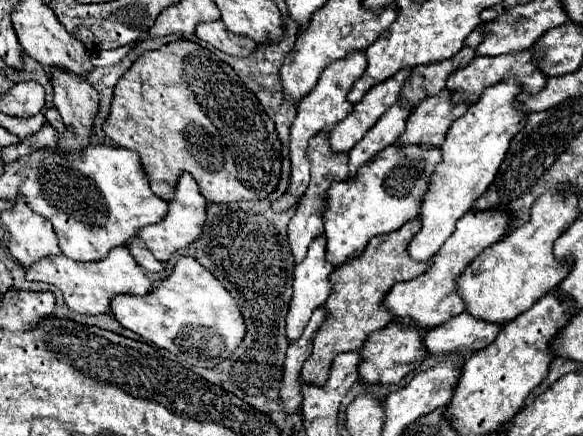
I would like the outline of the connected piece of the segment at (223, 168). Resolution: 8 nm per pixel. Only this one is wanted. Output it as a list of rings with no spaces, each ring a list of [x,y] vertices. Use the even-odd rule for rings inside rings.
[[[182,39],[168,43],[158,51],[144,53],[132,65],[132,69],[116,83],[114,103],[108,121],[104,123],[104,133],[114,145],[140,153],[142,167],[150,177],[150,187],[164,201],[172,201],[182,173],[190,173],[196,179],[208,203],[258,201],[266,199],[278,187],[282,155],[274,121],[266,115],[256,95],[244,87],[236,71],[228,63],[224,65],[222,61],[216,61],[212,51],[200,47],[194,41]],[[196,93],[206,93],[208,113],[200,105]]]

